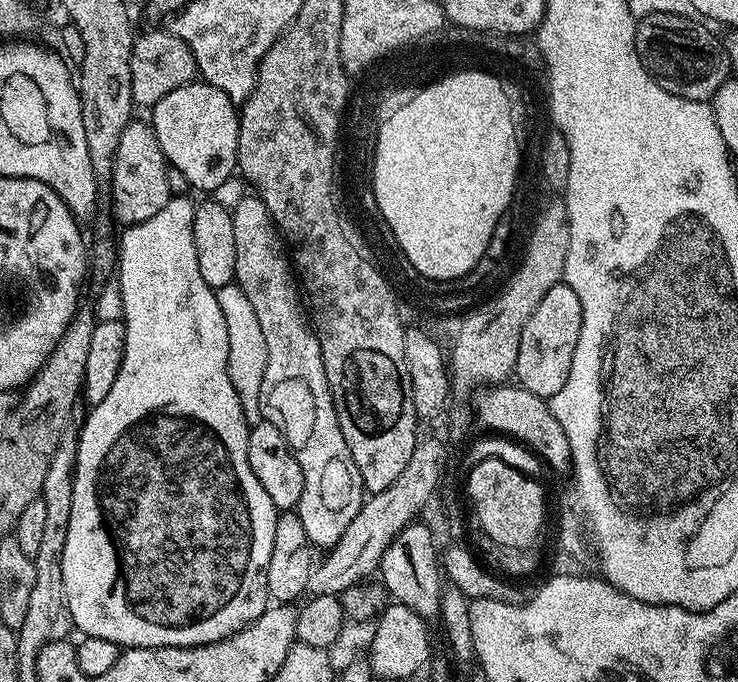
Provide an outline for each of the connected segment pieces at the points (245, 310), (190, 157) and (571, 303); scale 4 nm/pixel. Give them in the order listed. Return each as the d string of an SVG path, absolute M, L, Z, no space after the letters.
M235 282L215 289L215 294L218 298L218 306L222 306L222 318L226 318L226 338L230 338L228 355L230 382L234 382L238 402L242 402L245 422L249 426L259 424L262 374L266 374L266 338L262 334L262 326L258 323L258 314L254 314L254 306L250 306L250 298L242 294L239 284Z
M193 82L186 86L178 86L178 90L170 90L166 98L162 98L150 109L150 123L154 134L158 138L158 146L162 146L162 154L167 158L169 165L182 170L189 189L204 192L200 194L215 193L222 182L233 179L237 171L236 151L238 150L238 130L240 117L237 105L222 90L203 82Z
M563 282L550 286L542 302L534 306L534 314L530 314L526 326L522 326L515 383L530 390L530 394L538 394L546 401L551 400L558 390L562 390L562 386L566 386L566 378L570 378L578 334L582 334L582 302L578 302L578 294L574 294L574 290L570 290L570 286Z

